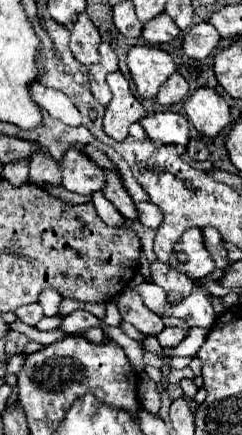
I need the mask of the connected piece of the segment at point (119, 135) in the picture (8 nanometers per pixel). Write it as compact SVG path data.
M119 70L107 76L107 84L113 92L113 100L105 108L103 126L105 126L107 136L111 136L117 142L123 142L127 138L127 128L133 122L139 122L141 118L145 118L147 112L141 106L141 102L131 94L129 82Z

